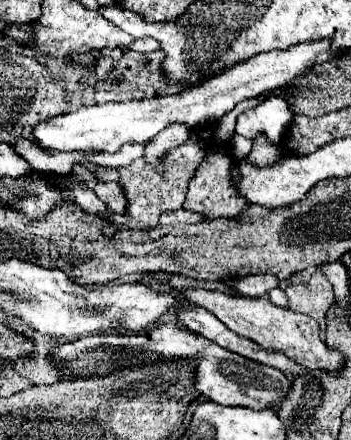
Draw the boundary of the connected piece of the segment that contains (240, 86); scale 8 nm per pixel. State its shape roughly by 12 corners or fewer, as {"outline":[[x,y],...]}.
{"outline":[[324,41],[260,53],[168,97],[40,121],[40,149],[116,153],[218,121],[312,69]]}

